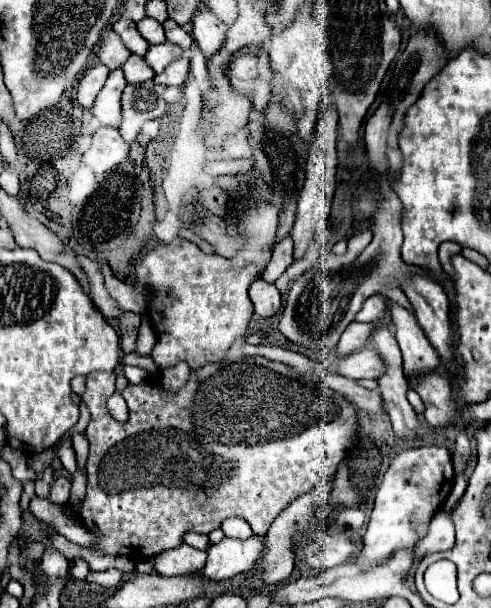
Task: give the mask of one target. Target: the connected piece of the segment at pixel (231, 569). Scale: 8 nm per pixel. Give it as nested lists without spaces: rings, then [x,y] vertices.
[[[252,535],[248,539],[224,537],[220,543],[208,549],[208,561],[200,571],[208,579],[228,579],[238,573],[254,569],[262,557],[264,537]]]

